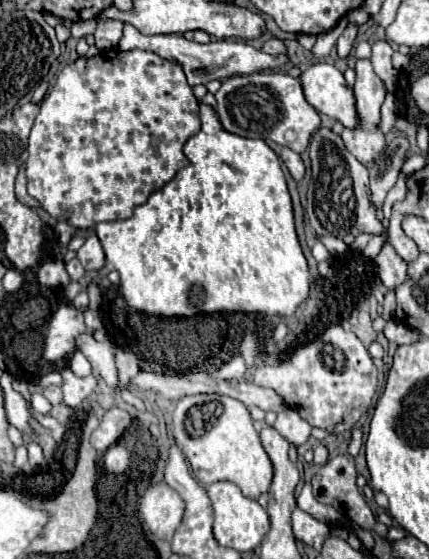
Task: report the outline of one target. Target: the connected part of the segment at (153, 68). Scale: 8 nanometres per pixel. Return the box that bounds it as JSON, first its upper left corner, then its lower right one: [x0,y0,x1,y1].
[25,49,201,229]

